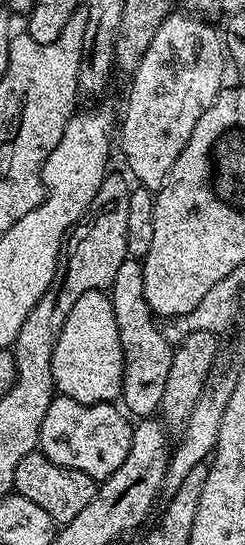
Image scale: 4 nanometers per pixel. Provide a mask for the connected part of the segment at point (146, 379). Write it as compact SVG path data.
M131 257L124 259L122 265L118 265L118 274L110 288L124 358L120 399L123 410L132 417L152 417L159 412L174 350L173 344L166 341L161 324L146 301L146 289L142 285L143 272L144 264L141 260Z

